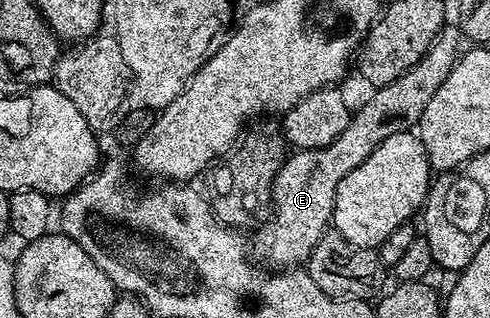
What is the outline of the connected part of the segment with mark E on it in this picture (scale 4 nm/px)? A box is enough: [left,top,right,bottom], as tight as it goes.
[253,23,465,270]

